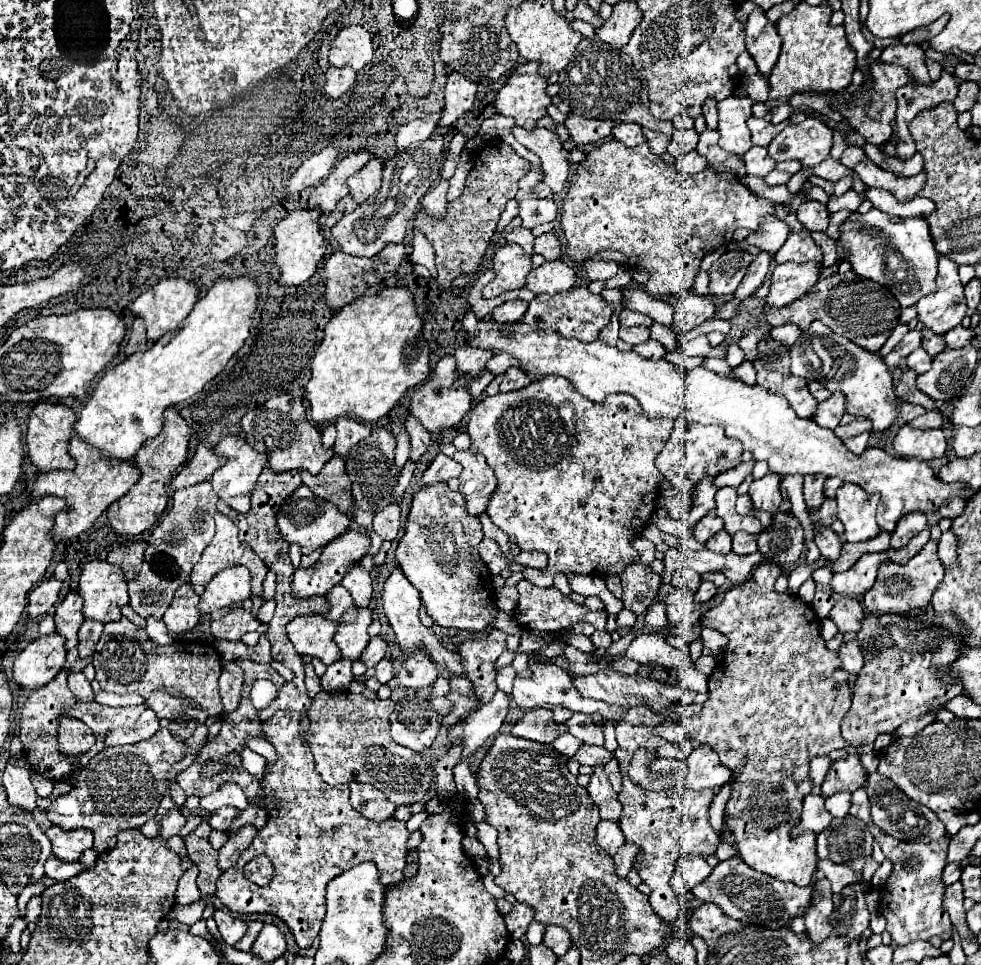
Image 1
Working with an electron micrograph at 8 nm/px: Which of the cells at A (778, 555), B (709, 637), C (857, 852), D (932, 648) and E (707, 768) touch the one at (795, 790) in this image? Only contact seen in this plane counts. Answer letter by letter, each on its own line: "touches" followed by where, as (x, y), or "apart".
A: touches (771, 563)
B: touches (721, 633)
C: touches (816, 847)
D: touches (843, 718)
E: touches (718, 756)

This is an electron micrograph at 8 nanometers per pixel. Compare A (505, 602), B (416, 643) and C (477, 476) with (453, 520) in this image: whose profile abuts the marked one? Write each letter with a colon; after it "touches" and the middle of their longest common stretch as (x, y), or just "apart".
A: touches (494, 599)
B: touches (411, 583)
C: touches (466, 505)

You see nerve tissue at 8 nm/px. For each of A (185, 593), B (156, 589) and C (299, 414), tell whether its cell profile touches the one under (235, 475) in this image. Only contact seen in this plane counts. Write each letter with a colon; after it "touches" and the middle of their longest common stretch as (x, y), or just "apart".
A: apart
B: touches (214, 490)
C: touches (255, 449)

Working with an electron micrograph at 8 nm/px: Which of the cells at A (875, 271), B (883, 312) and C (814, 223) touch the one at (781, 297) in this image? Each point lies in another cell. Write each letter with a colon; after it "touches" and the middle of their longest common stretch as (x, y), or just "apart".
A: apart
B: touches (797, 298)
C: apart

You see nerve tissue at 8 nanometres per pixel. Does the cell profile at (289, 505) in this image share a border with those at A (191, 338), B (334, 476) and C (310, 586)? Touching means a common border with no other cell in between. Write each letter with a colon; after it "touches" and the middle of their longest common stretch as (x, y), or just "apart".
A: apart
B: touches (324, 499)
C: touches (335, 538)

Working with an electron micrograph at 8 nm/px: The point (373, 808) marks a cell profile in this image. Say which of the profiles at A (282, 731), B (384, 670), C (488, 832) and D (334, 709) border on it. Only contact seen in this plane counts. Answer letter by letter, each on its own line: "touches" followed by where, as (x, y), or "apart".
A: touches (362, 813)
B: apart
C: apart
D: touches (377, 789)

